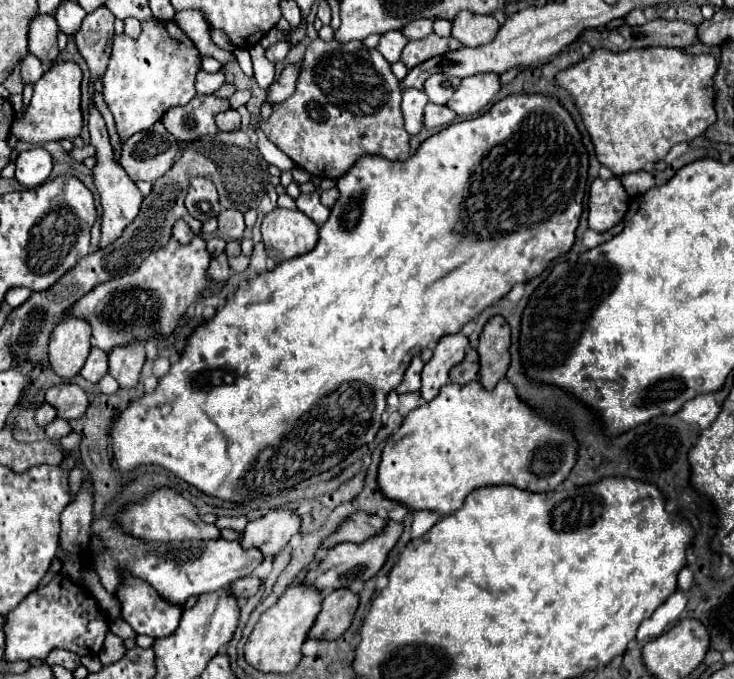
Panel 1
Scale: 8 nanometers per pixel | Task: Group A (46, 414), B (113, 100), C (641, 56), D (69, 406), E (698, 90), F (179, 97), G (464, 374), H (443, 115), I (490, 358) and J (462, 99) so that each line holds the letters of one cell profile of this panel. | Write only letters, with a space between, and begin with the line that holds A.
A
B F
C E
D
G
H
I
J

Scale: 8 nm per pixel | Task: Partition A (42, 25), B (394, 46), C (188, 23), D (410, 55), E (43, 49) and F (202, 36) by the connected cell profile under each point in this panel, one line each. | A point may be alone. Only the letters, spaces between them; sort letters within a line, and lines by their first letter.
A E
B
C F
D

